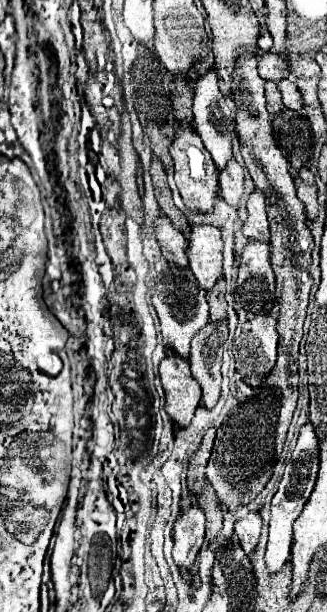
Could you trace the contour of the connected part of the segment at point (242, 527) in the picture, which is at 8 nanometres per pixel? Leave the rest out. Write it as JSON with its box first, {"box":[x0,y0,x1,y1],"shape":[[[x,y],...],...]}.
{"box":[234,512,262,556],"shape":[[[250,512],[246,514],[244,518],[240,518],[234,526],[234,532],[236,536],[240,538],[240,546],[244,548],[244,552],[248,556],[252,556],[256,544],[258,544],[258,538],[260,538],[260,528],[262,528],[262,518],[260,514],[256,512]]]}

